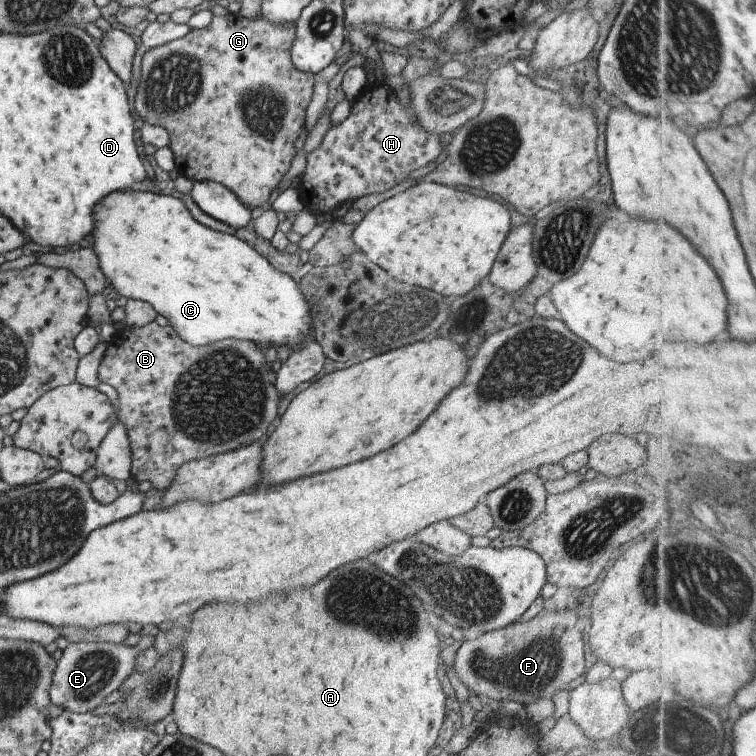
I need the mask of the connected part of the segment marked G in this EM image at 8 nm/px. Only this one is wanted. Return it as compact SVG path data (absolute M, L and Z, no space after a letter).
M227 13L223 16L212 16L205 28L193 29L185 36L171 42L148 49L142 56L139 66L138 84L134 100L134 111L144 123L161 127L168 134L167 149L175 160L175 169L181 178L189 181L211 181L228 188L248 209L257 212L263 202L272 194L274 188L283 178L293 160L296 151L293 142L299 138L299 130L304 126L305 108L313 94L313 75L297 70L290 61L290 46L294 37L294 25L274 23L261 15L248 19Z

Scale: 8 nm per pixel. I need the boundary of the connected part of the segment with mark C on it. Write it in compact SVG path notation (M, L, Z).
M125 189L107 194L99 204L93 206L93 230L91 230L91 250L97 257L99 268L105 278L111 283L112 289L123 298L139 299L150 304L156 314L161 314L167 319L168 325L186 342L193 347L217 342L223 339L249 340L255 342L256 347L267 346L267 344L285 344L290 351L298 347L305 339L309 339L309 306L305 304L303 295L298 289L297 283L287 273L279 272L272 267L253 247L248 246L236 236L211 230L199 224L185 208L185 205L173 196L158 194L149 189Z

